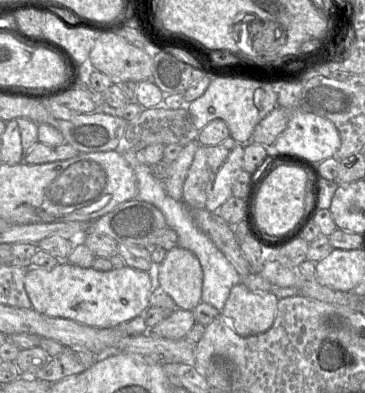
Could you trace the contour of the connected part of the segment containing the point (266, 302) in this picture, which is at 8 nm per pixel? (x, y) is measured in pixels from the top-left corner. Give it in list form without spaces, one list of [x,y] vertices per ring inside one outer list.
[[[239,283],[231,289],[221,315],[238,335],[257,335],[272,326],[278,301],[272,292],[253,292]]]

